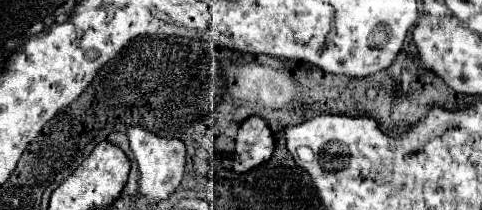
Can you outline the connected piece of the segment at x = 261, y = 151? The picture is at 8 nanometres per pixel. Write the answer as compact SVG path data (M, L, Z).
M257 115L247 117L235 137L231 159L223 161L223 165L227 169L233 169L235 173L245 173L269 161L273 147L275 147L275 139L269 125Z

